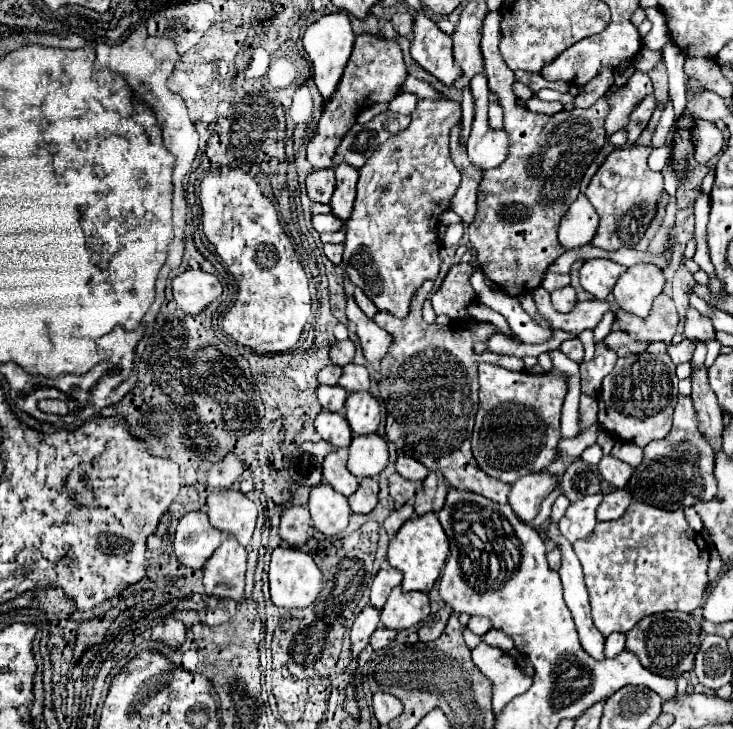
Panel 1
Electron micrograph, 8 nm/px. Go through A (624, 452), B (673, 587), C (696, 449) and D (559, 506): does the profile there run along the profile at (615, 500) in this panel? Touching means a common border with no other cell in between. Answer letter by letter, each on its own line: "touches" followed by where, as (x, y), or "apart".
A: apart
B: touches (619, 516)
C: touches (629, 494)
D: apart

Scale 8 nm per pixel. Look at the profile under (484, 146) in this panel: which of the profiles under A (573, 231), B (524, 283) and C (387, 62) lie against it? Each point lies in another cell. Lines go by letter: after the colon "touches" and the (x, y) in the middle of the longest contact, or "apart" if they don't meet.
A: apart
B: touches (507, 152)
C: apart

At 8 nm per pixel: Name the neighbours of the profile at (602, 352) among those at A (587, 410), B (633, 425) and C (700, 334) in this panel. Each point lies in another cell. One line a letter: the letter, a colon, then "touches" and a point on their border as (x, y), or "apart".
A: touches (589, 395)
B: touches (605, 376)
C: apart

